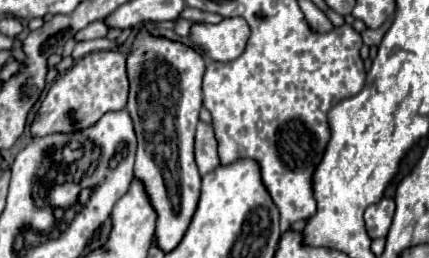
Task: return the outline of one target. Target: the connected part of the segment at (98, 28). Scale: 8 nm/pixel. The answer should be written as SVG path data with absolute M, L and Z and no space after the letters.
M96 21L88 27L84 27L82 31L78 31L74 35L74 41L90 41L90 39L96 39L96 37L106 37L108 29L104 29L104 21Z

